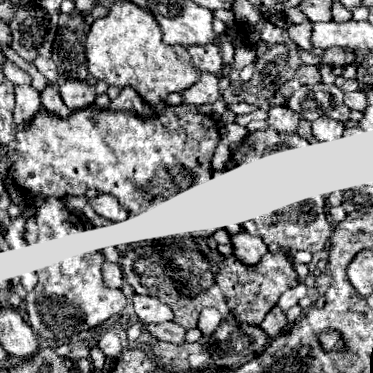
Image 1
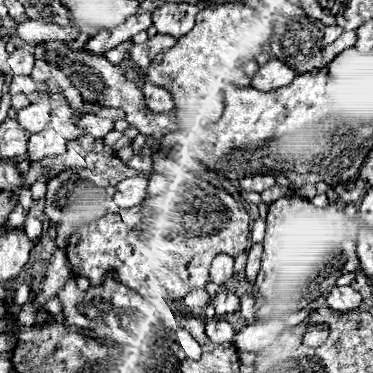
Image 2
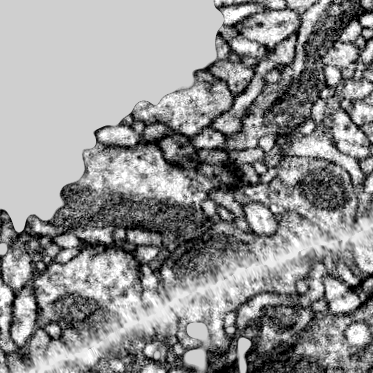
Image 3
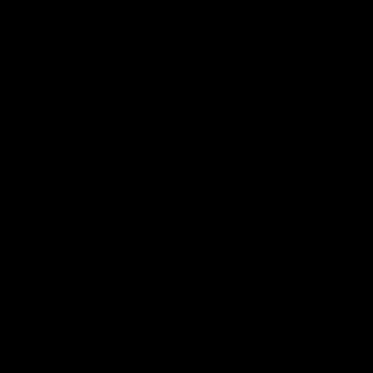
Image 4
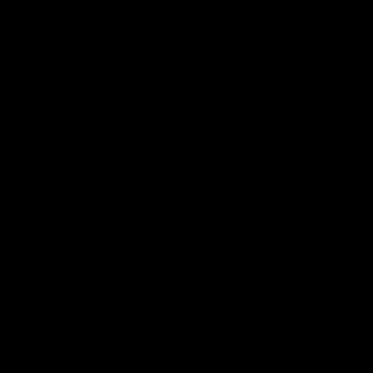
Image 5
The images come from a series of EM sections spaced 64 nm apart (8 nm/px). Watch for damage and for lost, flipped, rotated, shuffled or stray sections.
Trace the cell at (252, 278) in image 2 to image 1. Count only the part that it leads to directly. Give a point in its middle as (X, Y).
(112, 274)

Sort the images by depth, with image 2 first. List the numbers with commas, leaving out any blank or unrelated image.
2, 3, 1

